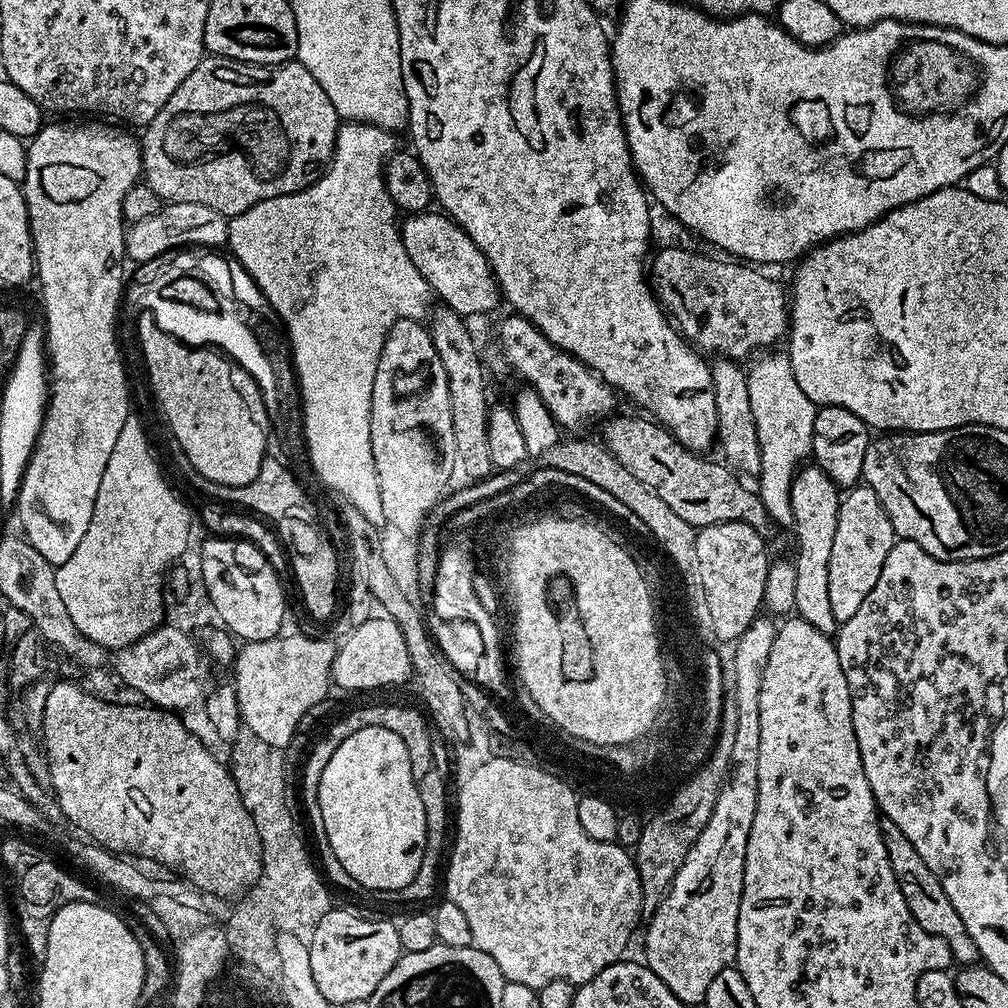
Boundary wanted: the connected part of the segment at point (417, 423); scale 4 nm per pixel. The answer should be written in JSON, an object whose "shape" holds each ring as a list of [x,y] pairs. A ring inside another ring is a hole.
{"shape":[[[399,320],[390,326],[378,370],[374,374],[370,410],[370,450],[374,450],[374,470],[378,470],[378,491],[382,494],[384,524],[398,526],[411,538],[420,535],[424,519],[446,493],[454,480],[454,422],[450,422],[450,398],[442,358],[434,350],[427,327],[420,320]]]}

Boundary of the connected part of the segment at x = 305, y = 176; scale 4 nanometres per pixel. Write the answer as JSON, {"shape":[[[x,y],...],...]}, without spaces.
{"shape":[[[208,54],[198,62],[198,66],[194,66],[194,70],[190,70],[190,74],[186,74],[182,86],[178,86],[178,90],[170,94],[166,106],[162,106],[162,110],[158,110],[156,117],[143,129],[144,140],[142,136],[139,141],[142,180],[150,186],[150,190],[154,190],[154,194],[160,196],[161,201],[169,204],[194,202],[198,206],[210,206],[210,210],[218,210],[218,214],[231,218],[250,210],[250,206],[254,206],[260,200],[278,198],[282,194],[294,194],[303,188],[309,188],[319,176],[323,176],[332,162],[332,155],[336,149],[336,130],[341,123],[340,115],[334,110],[334,102],[326,98],[326,90],[318,86],[314,74],[310,74],[310,70],[306,70],[306,66],[302,66],[299,60],[265,66]]]}

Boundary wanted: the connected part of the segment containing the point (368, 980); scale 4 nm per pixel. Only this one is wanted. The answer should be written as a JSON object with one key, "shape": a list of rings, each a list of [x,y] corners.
{"shape":[[[333,906],[319,922],[309,943],[309,954],[314,981],[322,997],[335,1006],[368,1001],[378,990],[378,982],[394,970],[402,955],[398,930],[391,919],[367,920],[339,906]]]}

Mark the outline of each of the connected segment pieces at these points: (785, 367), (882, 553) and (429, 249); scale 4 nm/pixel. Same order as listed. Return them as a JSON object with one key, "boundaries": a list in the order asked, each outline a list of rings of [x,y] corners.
{"boundaries":[[[[780,350],[761,355],[761,360],[747,369],[750,411],[754,413],[754,426],[758,430],[758,446],[762,454],[762,466],[758,473],[760,501],[777,525],[791,525],[792,483],[802,465],[811,457],[814,418],[818,408],[810,398],[806,398],[806,394],[802,394],[802,386],[798,386],[798,378],[794,378],[794,366],[790,366],[788,355],[776,351]]],[[[857,486],[843,493],[829,568],[830,605],[838,622],[854,618],[862,602],[866,602],[866,594],[878,583],[878,574],[882,574],[882,566],[886,566],[886,554],[890,554],[897,539],[894,526],[872,488]]],[[[440,210],[432,211],[405,215],[400,225],[400,237],[404,240],[406,254],[410,254],[410,262],[414,262],[414,270],[426,278],[435,299],[459,316],[473,318],[494,311],[502,304],[502,297],[486,254],[474,246],[470,234],[456,225],[451,216]]]]}

